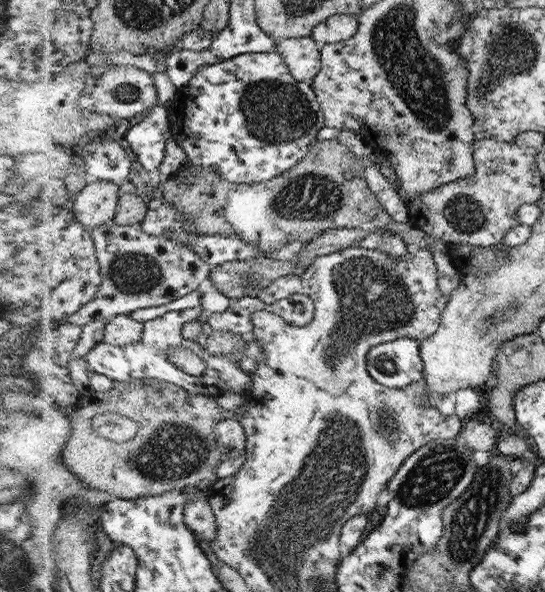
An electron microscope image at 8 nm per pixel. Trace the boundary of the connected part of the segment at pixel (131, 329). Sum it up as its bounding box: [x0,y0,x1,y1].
[105,314,146,346]

